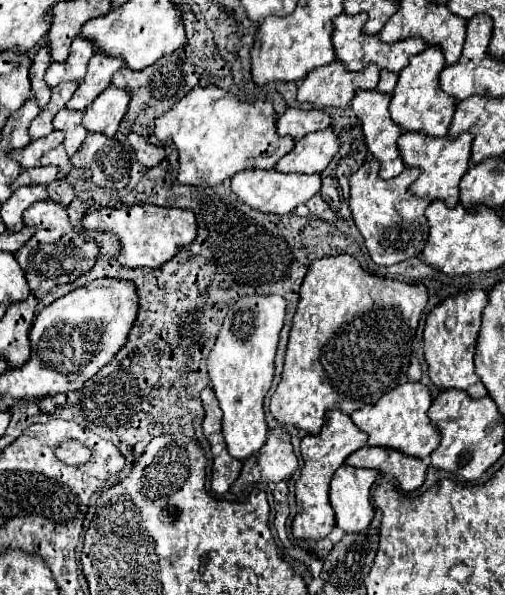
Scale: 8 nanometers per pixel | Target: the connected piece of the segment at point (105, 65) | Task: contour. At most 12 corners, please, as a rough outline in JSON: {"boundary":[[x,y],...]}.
{"boundary":[[96,53],[66,107],[84,111],[126,63]]}

